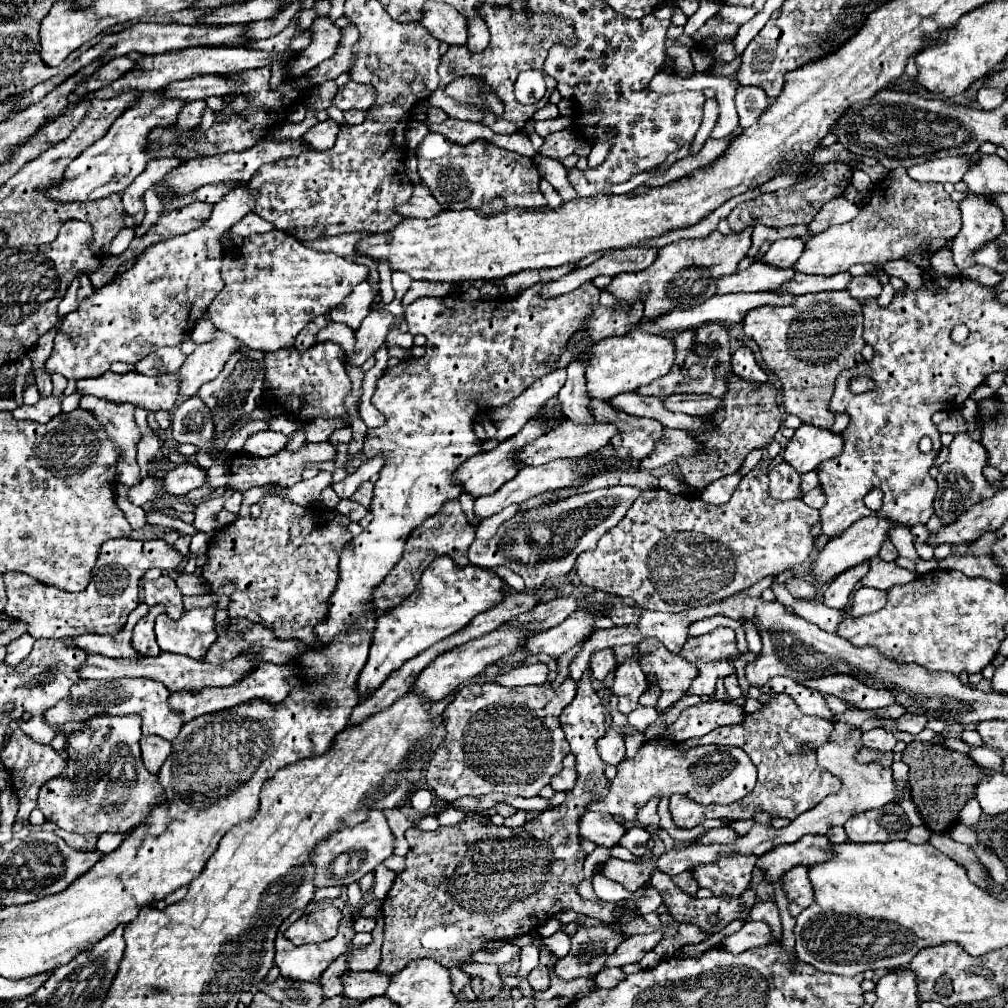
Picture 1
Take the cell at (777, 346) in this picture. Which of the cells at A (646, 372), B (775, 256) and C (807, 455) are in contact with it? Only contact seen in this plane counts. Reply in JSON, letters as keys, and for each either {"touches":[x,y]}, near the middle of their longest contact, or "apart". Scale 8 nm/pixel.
{"A":"apart","B":"apart","C":{"touches":[816,426]}}

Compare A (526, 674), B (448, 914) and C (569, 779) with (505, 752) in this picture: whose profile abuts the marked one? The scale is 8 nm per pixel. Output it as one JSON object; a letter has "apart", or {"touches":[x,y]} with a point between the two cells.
{"A":{"touches":[517,686]},"B":{"touches":[560,723]},"C":{"touches":[554,774]}}

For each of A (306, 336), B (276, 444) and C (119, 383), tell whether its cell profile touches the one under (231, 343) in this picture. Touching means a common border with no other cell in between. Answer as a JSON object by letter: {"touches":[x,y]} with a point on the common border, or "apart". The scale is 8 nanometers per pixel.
{"A":"apart","B":"apart","C":{"touches":[179,383]}}

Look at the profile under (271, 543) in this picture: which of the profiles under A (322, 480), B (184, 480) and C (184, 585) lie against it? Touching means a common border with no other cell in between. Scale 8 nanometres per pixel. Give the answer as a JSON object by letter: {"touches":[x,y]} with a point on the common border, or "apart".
{"A":{"touches":[287,498]},"B":"apart","C":{"touches":[206,583]}}

